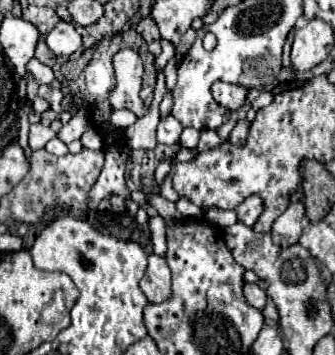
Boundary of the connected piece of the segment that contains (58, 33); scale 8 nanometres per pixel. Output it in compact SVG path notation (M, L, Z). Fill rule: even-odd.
M59 21L55 25L55 29L45 37L45 41L47 41L47 47L55 55L61 55L61 57L73 55L83 45L81 43L81 35L77 33L75 25L67 23L67 21Z

